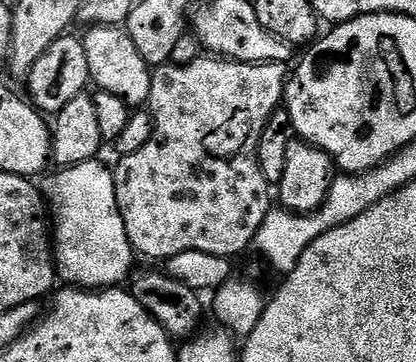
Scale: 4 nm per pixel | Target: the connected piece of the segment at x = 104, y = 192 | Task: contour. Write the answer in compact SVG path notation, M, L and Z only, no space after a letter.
M95 158L76 166L58 168L54 173L51 171L40 184L52 221L52 247L57 275L61 279L63 276L67 285L87 290L125 285L135 271L136 253L130 244L128 230L124 230L124 218L120 218L120 210L114 201L114 170L109 163L101 164L100 161Z

